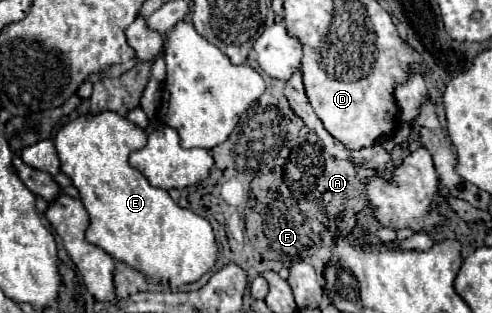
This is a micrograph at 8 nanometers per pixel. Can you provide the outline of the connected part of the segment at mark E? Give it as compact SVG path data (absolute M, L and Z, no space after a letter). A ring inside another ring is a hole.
M98 111L80 115L68 121L54 137L54 147L60 157L60 169L64 175L70 177L72 185L80 193L80 201L84 203L90 225L86 229L86 239L98 247L102 247L110 257L120 259L140 271L150 281L166 281L172 287L198 281L204 273L214 267L216 261L216 245L214 245L214 231L206 219L192 213L190 209L182 209L176 205L168 191L158 189L148 183L148 179L128 163L128 155L136 149L146 145L146 131L136 127L124 115L114 111Z

